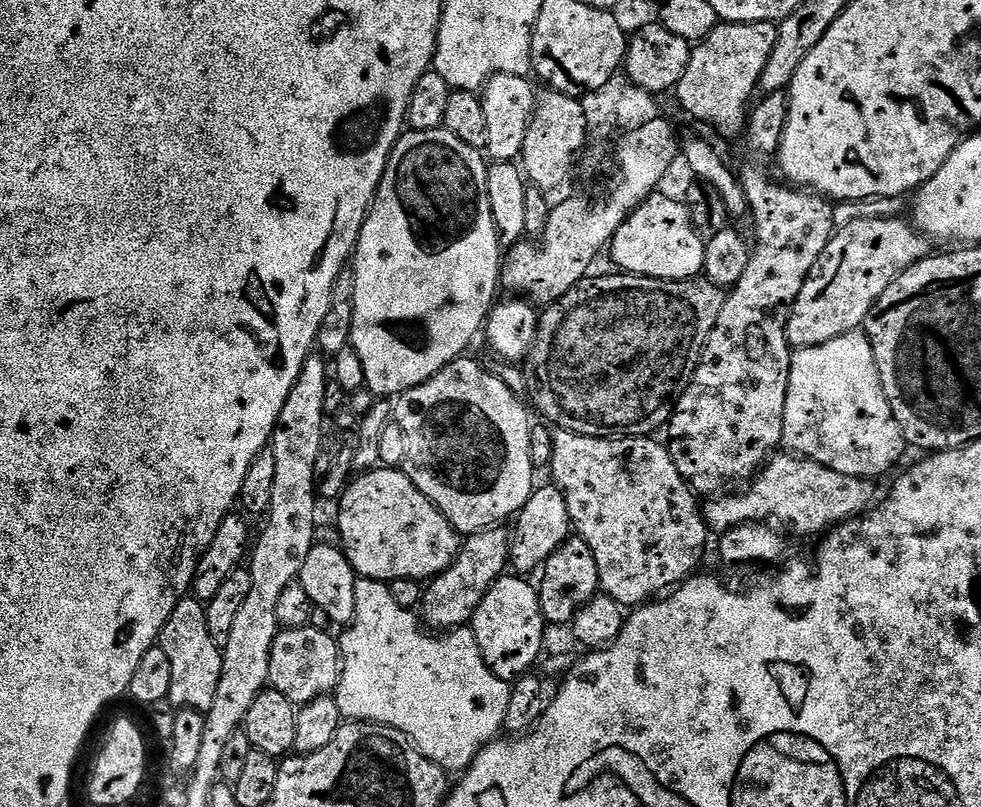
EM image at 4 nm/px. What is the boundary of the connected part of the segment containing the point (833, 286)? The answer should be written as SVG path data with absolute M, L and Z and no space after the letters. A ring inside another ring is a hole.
M868 216L865 220L850 221L841 232L839 229L833 235L826 250L810 270L798 298L792 303L787 315L786 334L793 349L818 346L847 332L857 331L870 314L876 299L886 290L886 286L890 286L890 282L898 279L907 268L930 255L929 241L921 236L907 219L904 220L895 220L892 216Z

